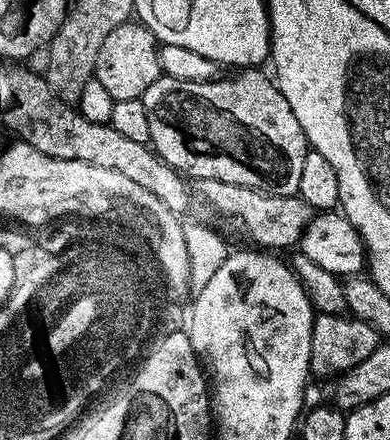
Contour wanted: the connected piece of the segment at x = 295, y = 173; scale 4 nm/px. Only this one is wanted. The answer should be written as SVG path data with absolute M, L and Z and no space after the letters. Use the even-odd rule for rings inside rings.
M245 68L234 73L237 74L234 78L218 76L212 82L175 80L164 76L155 80L141 97L151 124L149 142L153 149L168 166L174 166L189 180L210 178L252 190L264 190L267 194L297 194L303 162L311 147L305 141L303 128L299 128L299 120L295 120L295 112L291 112L291 104L287 104L276 81L263 71L261 68Z

